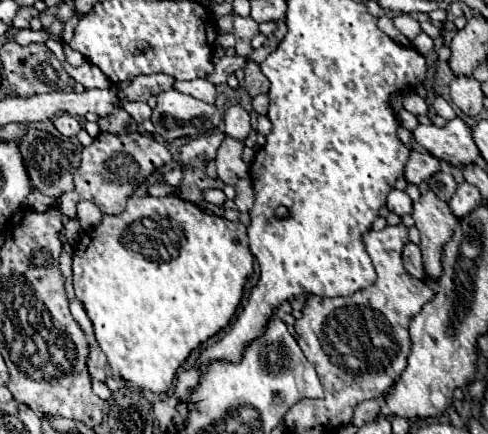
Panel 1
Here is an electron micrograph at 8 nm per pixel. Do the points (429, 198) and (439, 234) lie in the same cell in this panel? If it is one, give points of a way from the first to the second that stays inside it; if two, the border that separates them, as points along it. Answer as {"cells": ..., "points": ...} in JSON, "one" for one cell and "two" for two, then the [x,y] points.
{"cells":"one","points":[[435,211]]}

